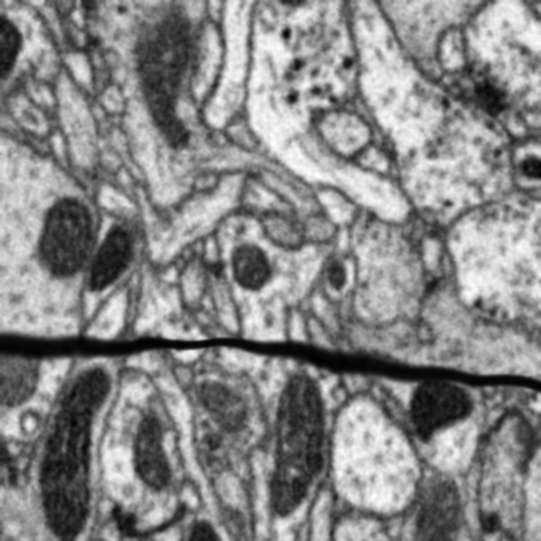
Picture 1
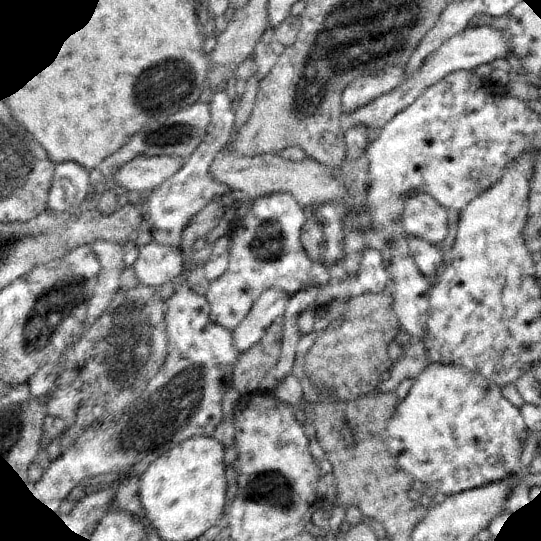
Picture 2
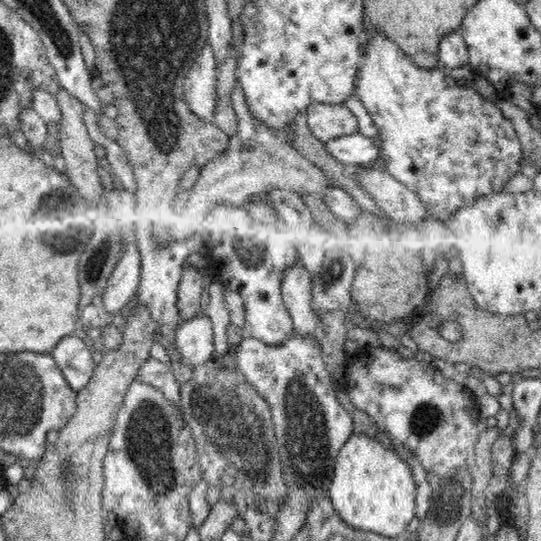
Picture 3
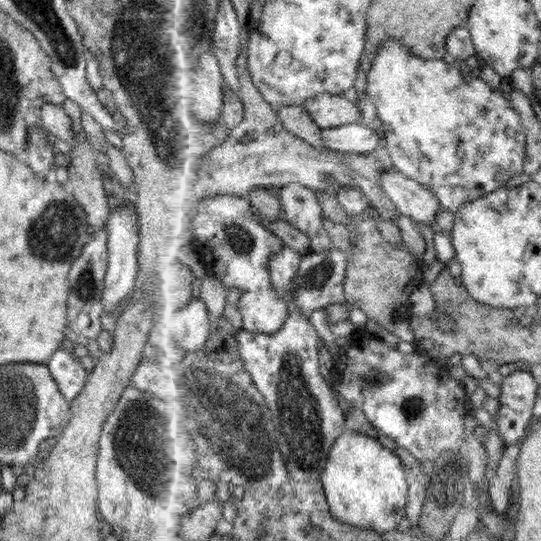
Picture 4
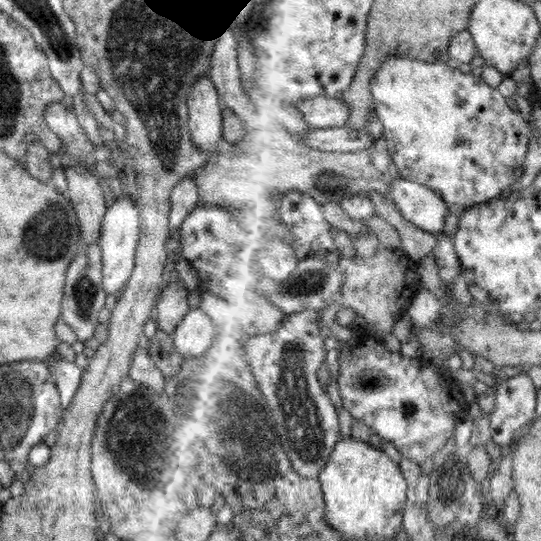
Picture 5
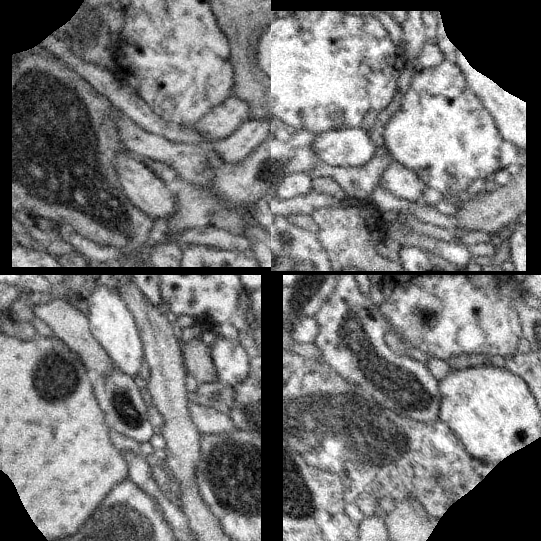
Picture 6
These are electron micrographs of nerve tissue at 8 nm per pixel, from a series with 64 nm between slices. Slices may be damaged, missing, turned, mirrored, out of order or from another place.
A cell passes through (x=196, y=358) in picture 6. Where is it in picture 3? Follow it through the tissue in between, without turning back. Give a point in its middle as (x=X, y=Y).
(x=190, y=292)

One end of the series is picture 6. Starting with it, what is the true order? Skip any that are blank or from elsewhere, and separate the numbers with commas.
6, 5, 4, 3, 2, 1

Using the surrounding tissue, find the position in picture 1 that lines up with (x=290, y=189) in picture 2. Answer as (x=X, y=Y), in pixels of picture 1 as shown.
(x=225, y=209)

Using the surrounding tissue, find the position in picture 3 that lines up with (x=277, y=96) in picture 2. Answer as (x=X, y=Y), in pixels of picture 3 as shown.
(x=143, y=145)

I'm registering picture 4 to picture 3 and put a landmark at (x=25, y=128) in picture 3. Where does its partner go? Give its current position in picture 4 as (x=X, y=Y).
(x=31, y=137)

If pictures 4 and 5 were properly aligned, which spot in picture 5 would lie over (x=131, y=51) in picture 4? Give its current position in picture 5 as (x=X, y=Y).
(x=129, y=48)

